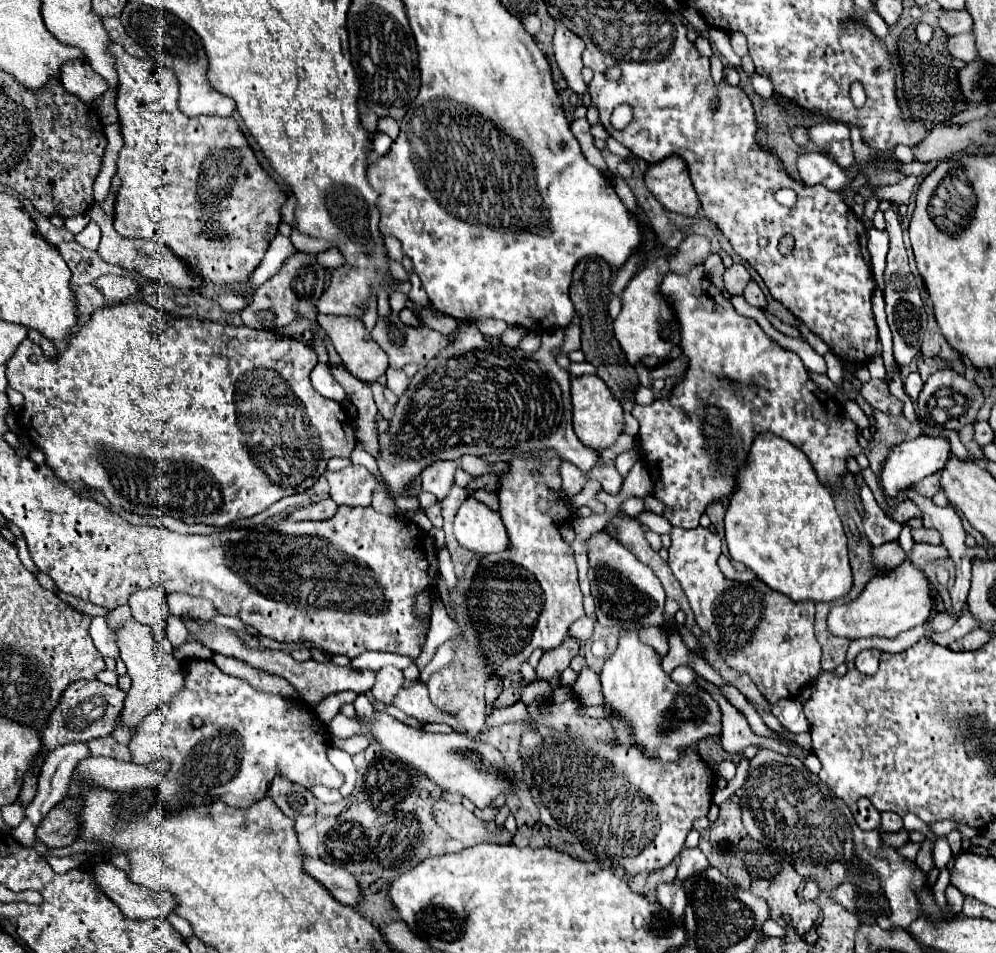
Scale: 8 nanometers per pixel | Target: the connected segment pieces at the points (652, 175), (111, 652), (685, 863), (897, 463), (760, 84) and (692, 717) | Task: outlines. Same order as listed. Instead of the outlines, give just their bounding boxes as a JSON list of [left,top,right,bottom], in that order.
[[646,156,700,216],[90,620,120,658],[678,848,708,882],[880,434,950,496],[750,74,774,98],[600,630,722,762]]

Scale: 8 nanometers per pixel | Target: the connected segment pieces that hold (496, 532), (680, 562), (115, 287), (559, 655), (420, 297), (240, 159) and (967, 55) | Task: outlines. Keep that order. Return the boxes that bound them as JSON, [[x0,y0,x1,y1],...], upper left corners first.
[[454,496,510,554],[668,528,822,704],[96,274,138,302],[536,636,580,680],[408,264,434,310],[108,42,286,298],[946,32,978,62]]

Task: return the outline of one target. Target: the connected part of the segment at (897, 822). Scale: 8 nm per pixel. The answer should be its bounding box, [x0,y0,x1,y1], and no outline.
[882,812,902,832]

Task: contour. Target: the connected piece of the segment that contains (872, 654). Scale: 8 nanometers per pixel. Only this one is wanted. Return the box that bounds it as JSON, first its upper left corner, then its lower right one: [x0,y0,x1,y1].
[854,650,880,674]

